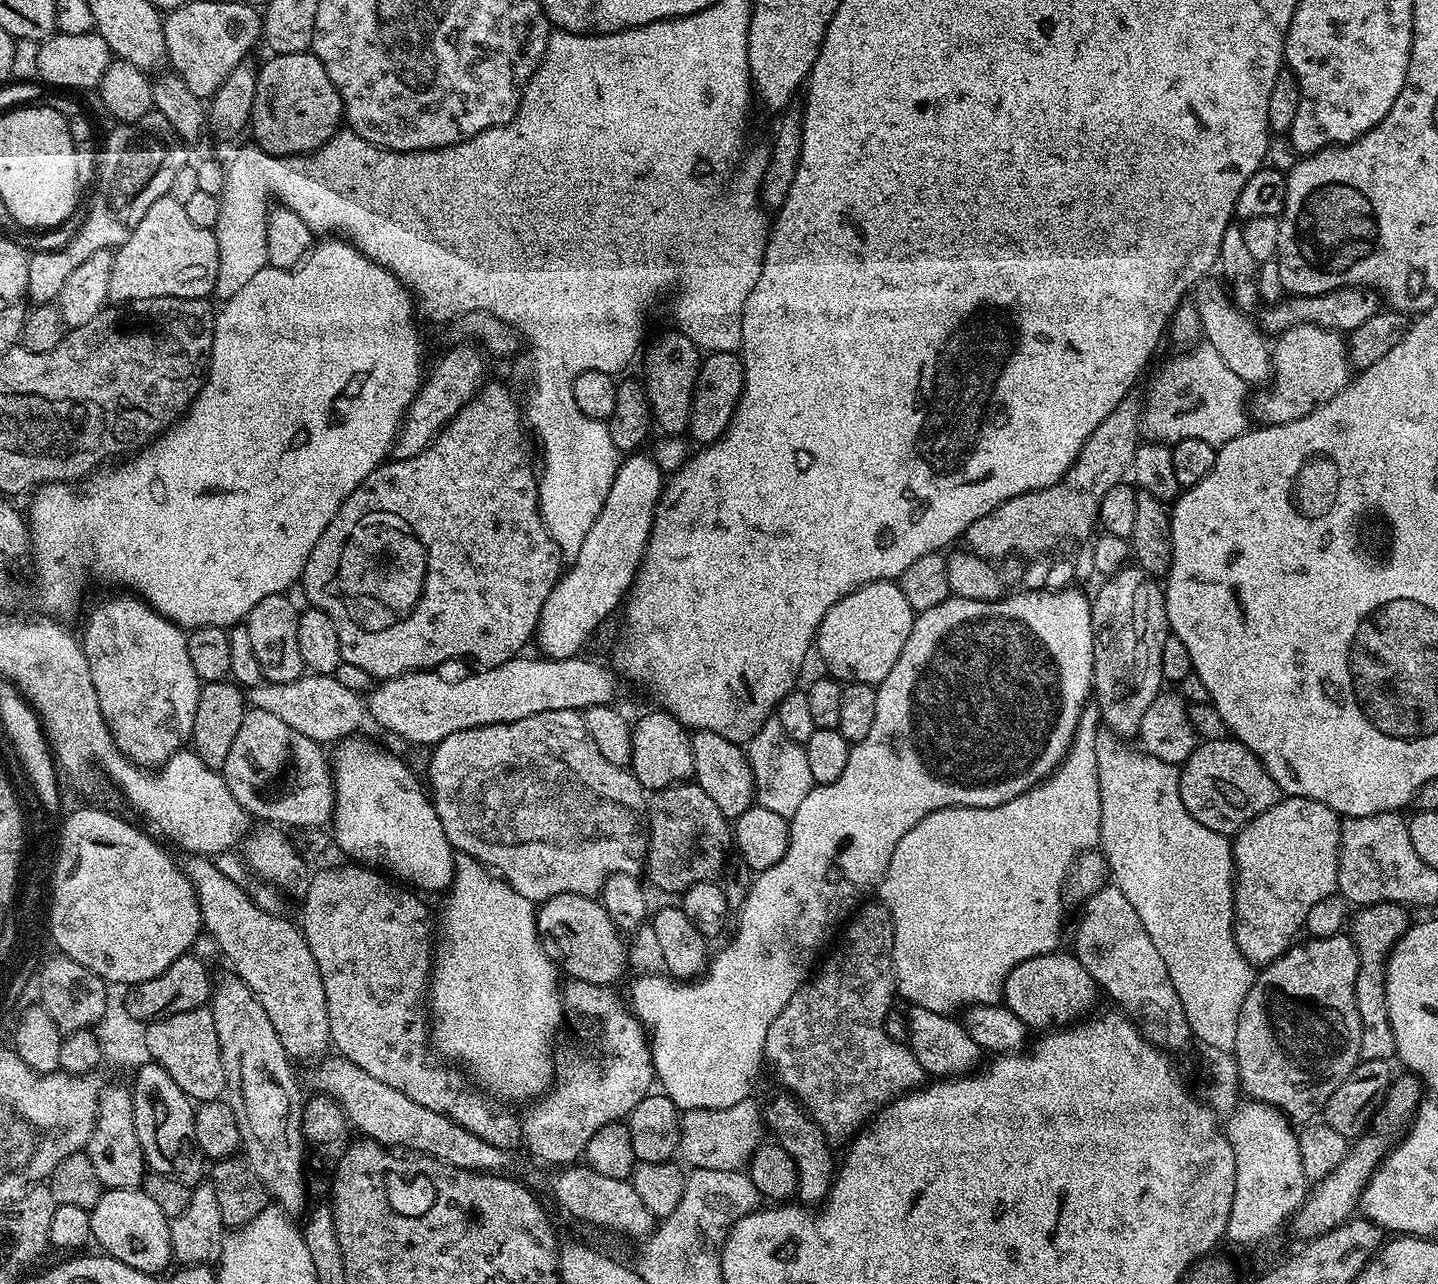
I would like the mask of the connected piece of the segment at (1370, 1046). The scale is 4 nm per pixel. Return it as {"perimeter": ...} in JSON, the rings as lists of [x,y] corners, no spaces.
{"perimeter":[[[1370,904],[1359,909],[1351,917],[1350,935],[1358,950],[1360,965],[1354,986],[1358,1018],[1362,1026],[1360,1055],[1365,1060],[1380,1059],[1391,1061],[1396,1056],[1394,1030],[1390,1026],[1386,994],[1384,993],[1384,971],[1388,965],[1388,955],[1400,940],[1400,935],[1410,926],[1409,909],[1402,904]]]}

